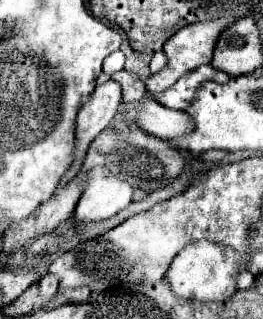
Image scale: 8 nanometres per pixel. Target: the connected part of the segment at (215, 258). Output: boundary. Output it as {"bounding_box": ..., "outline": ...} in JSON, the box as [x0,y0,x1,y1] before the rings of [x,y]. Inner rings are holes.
{"bounding_box":[166,241,246,301],"outline":[[[196,241],[186,245],[172,261],[166,271],[166,281],[172,287],[172,293],[180,299],[196,299],[196,301],[224,301],[232,297],[236,291],[236,275],[246,269],[240,265],[240,257],[222,245],[210,241]]]}

